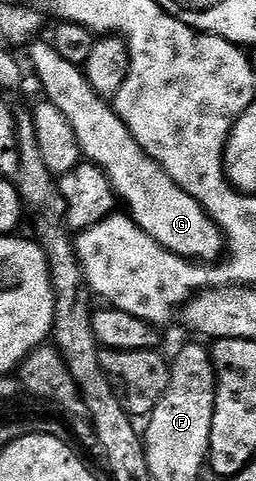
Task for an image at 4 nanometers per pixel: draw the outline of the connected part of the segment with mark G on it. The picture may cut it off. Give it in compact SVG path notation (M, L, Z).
M35 42L29 51L30 63L46 94L43 96L56 105L64 117L68 117L68 125L72 125L72 133L76 133L83 156L108 177L115 196L126 202L125 210L135 225L144 229L156 245L176 253L182 259L217 264L226 251L226 237L216 221L212 221L208 212L191 195L184 193L184 189L172 181L170 173L140 147L113 106L94 92L86 80L85 70L72 65L72 61L64 61L64 57L56 53L53 42L42 42Z

